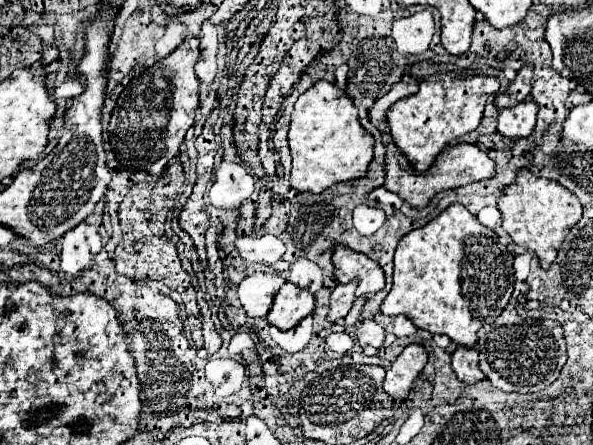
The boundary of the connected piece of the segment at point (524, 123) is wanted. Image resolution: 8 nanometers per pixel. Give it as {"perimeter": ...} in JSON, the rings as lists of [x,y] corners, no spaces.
{"perimeter":[[[522,101],[510,109],[504,109],[498,117],[498,133],[510,139],[528,137],[536,125],[538,105],[534,101]]]}

